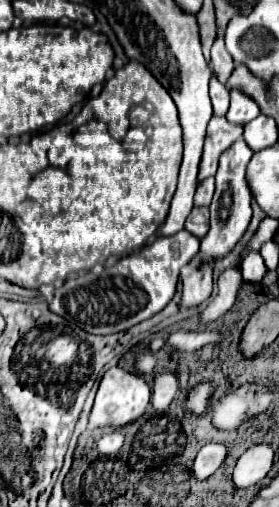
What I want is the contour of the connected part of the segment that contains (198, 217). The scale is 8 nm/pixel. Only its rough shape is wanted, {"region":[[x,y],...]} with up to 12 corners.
{"region":[[193,207],[185,229],[203,239],[209,231],[209,209]]}

